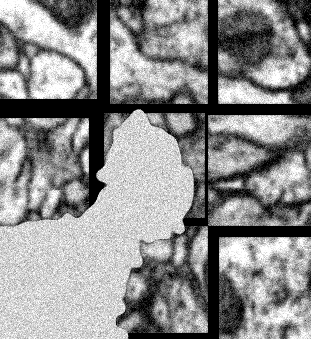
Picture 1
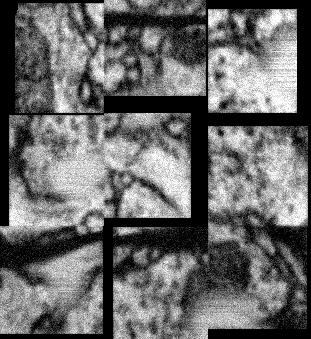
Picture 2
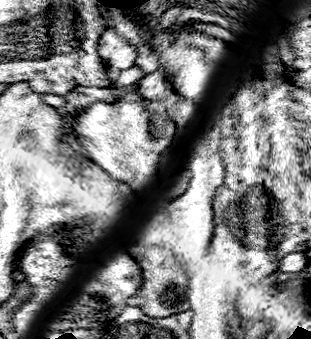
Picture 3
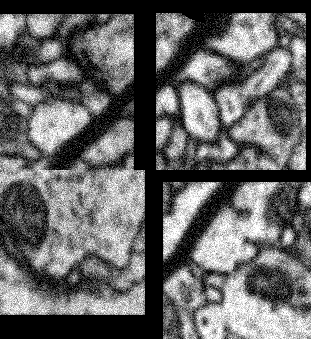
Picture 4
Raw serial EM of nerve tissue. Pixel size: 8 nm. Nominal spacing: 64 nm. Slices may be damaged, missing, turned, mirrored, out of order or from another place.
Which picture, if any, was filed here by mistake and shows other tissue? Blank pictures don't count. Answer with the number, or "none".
none

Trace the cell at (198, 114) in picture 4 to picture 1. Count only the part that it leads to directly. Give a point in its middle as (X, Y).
(181, 122)

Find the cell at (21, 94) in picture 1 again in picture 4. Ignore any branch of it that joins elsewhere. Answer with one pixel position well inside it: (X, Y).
(5, 166)

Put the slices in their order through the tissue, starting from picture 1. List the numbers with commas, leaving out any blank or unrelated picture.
1, 2, 3, 4

